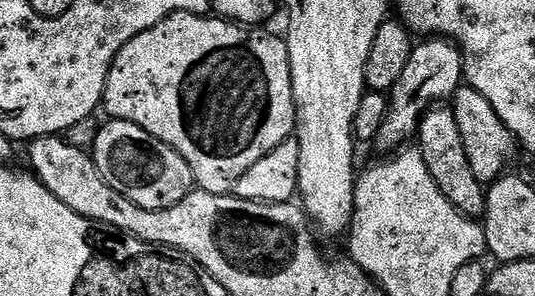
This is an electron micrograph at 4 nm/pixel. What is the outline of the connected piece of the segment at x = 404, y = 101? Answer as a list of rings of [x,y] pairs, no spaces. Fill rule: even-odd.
[[[438,36],[428,37],[412,49],[409,64],[405,64],[405,72],[401,72],[401,80],[389,92],[389,105],[385,124],[381,124],[381,132],[373,140],[383,152],[395,152],[406,147],[407,142],[416,137],[419,125],[426,116],[429,104],[439,104],[442,98],[450,99],[460,86],[464,85],[463,51],[456,43]]]

